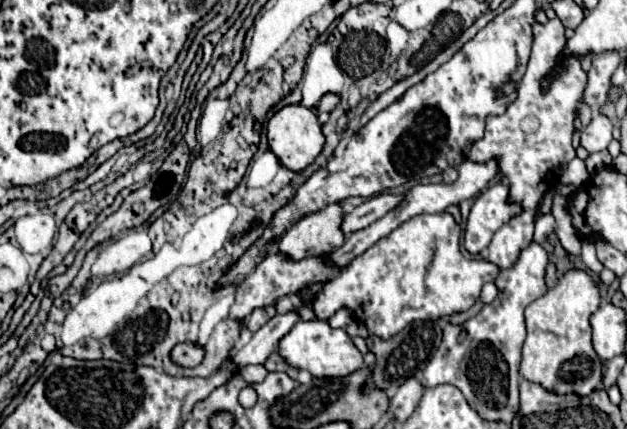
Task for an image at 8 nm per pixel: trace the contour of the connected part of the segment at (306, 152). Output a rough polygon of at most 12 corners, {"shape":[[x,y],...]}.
{"shape":[[285,106],[267,124],[269,150],[305,170],[325,144],[315,112]]}

